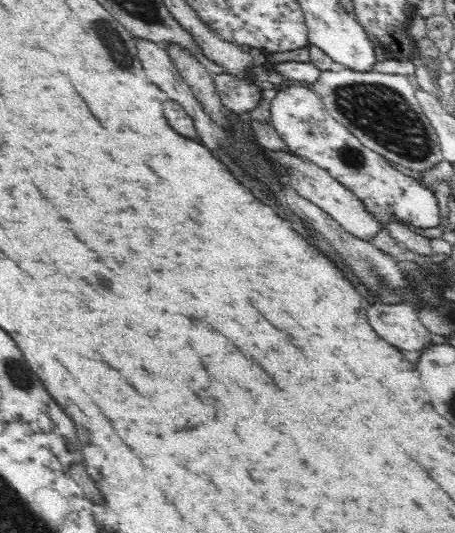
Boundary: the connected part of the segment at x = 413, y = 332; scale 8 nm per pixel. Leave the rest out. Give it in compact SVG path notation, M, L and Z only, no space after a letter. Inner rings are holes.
M372 303L367 319L387 343L405 351L423 351L431 344L431 333L421 323L415 307L409 303Z

